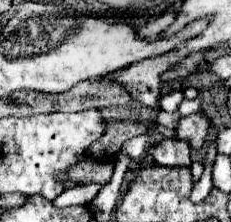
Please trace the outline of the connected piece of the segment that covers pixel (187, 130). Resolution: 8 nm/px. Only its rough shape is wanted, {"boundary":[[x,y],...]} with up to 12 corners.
{"boundary":[[201,114],[179,120],[177,138],[191,148],[207,140],[209,122]]}

